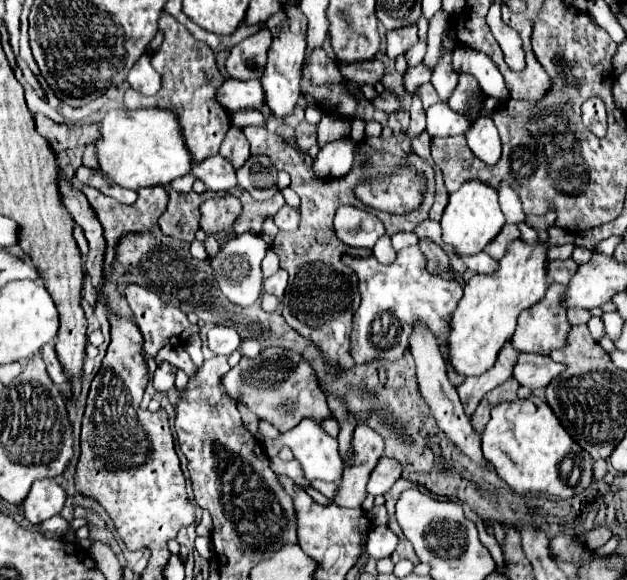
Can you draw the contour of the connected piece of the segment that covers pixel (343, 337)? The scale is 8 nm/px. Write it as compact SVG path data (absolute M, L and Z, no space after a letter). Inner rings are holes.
M245 127L245 137L251 143L253 155L267 155L277 169L283 169L291 177L293 191L301 197L301 225L293 233L277 233L271 249L281 259L281 267L289 273L289 285L283 297L283 317L285 321L313 345L317 345L325 357L325 363L335 369L351 369L355 365L349 355L349 333L351 333L351 317L359 307L359 291L355 273L343 265L341 257L349 253L367 255L369 251L351 249L343 245L335 233L329 233L329 223L333 225L335 211L339 205L359 205L353 189L363 175L375 171L387 171L391 165L399 163L399 159L391 159L381 151L375 151L373 145L361 141L355 151L353 167L347 175L337 179L321 179L313 173L313 157L307 149L299 149L297 145L287 143L283 137L261 129L261 127ZM367 159L367 163L365 163Z

